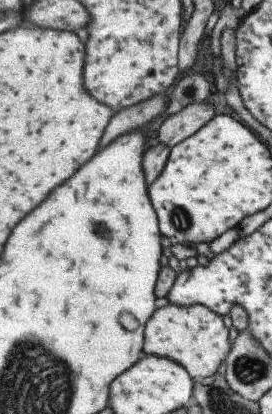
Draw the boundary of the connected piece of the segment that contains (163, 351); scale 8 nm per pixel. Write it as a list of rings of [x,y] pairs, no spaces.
[[[160,302],[144,325],[143,354],[173,360],[193,380],[216,374],[229,350],[228,329],[223,325],[222,318],[202,305],[179,307]]]

